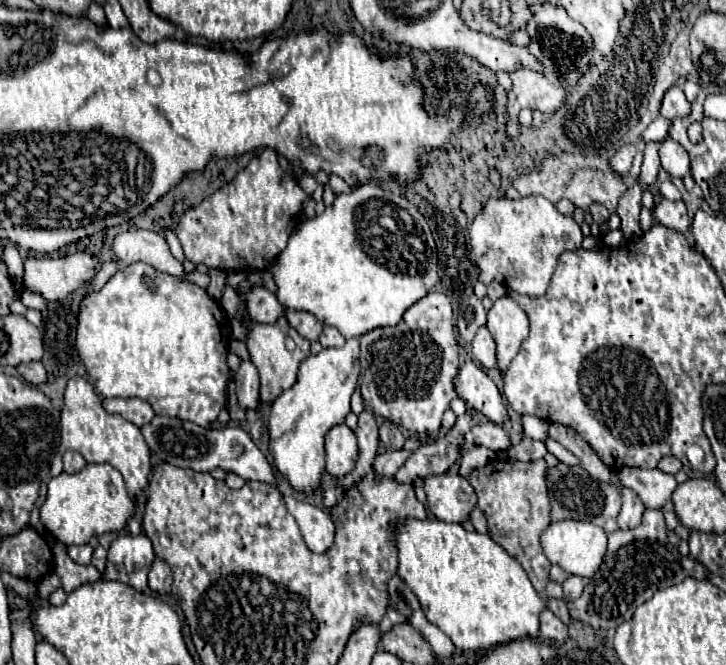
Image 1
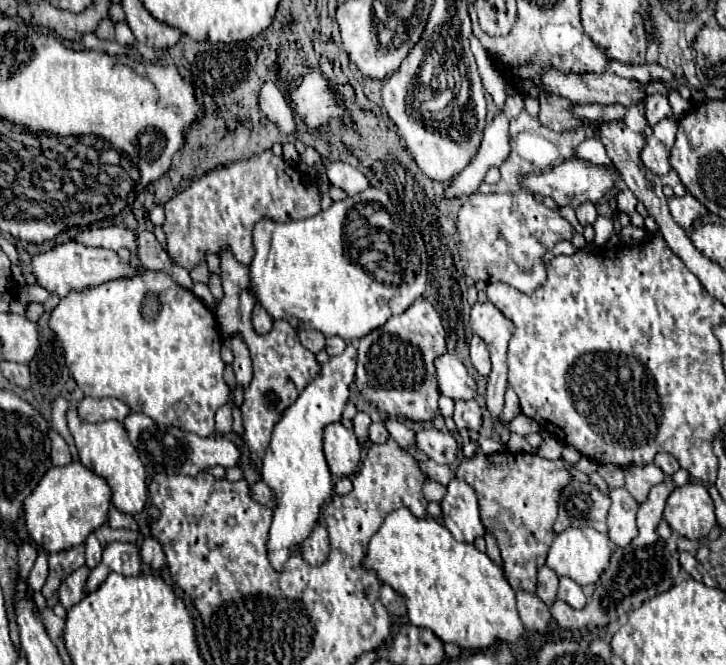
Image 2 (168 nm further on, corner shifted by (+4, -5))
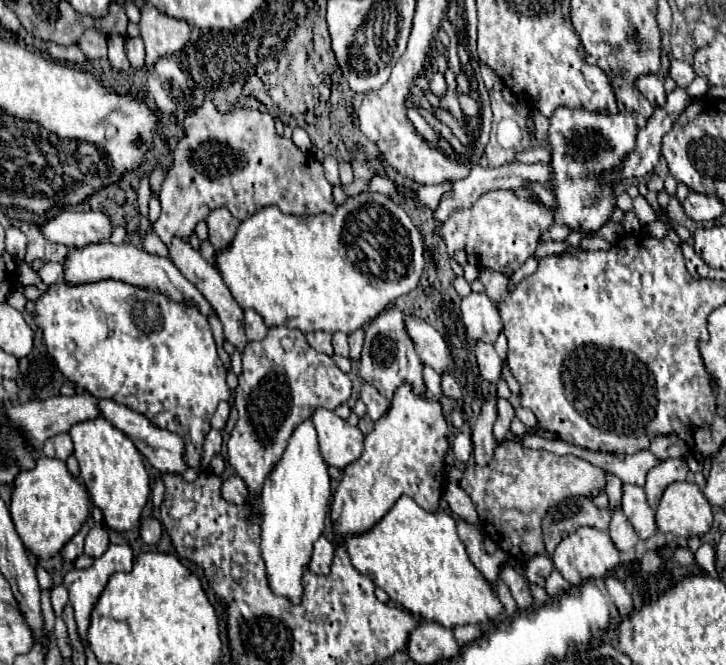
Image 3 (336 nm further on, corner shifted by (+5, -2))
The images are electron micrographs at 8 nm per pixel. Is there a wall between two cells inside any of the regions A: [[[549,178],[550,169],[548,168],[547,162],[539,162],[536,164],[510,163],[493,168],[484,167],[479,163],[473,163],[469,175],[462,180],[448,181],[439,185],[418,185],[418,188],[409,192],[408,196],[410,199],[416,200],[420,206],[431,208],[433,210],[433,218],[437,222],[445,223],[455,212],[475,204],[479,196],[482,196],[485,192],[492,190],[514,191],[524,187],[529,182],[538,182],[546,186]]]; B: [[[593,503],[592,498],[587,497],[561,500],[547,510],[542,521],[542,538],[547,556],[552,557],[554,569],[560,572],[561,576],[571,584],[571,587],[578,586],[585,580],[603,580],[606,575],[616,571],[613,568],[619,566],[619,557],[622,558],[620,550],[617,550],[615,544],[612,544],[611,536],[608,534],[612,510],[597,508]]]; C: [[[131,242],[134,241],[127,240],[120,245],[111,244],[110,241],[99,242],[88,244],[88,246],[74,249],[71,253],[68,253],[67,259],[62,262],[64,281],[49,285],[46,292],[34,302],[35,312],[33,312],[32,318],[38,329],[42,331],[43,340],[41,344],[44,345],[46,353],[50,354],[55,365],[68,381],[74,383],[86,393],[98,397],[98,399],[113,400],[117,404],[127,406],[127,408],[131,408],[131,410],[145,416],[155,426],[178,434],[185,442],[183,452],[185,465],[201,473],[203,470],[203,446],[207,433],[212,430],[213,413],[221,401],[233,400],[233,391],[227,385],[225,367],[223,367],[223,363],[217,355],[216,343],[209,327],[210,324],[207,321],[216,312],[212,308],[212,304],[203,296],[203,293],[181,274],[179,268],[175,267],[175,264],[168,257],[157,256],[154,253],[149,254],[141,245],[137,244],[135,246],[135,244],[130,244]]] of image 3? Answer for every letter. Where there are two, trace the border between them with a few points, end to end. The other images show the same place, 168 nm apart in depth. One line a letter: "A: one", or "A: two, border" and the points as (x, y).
A: two, border (450, 181), (449, 188), (441, 196), (433, 209)
B: two, border (607, 531), (589, 526), (578, 527), (559, 541), (552, 557)
C: two, border (63, 281), (84, 283), (119, 279), (196, 307), (207, 318)

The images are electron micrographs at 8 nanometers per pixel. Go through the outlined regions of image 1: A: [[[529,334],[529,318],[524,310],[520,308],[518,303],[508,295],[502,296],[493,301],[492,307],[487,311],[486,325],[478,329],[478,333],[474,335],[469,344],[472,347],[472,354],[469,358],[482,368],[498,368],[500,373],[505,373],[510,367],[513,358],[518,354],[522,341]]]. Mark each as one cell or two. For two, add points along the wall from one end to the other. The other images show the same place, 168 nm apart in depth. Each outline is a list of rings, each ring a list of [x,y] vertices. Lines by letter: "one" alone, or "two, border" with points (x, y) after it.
A: two, border (485, 325), (495, 343), (497, 366)

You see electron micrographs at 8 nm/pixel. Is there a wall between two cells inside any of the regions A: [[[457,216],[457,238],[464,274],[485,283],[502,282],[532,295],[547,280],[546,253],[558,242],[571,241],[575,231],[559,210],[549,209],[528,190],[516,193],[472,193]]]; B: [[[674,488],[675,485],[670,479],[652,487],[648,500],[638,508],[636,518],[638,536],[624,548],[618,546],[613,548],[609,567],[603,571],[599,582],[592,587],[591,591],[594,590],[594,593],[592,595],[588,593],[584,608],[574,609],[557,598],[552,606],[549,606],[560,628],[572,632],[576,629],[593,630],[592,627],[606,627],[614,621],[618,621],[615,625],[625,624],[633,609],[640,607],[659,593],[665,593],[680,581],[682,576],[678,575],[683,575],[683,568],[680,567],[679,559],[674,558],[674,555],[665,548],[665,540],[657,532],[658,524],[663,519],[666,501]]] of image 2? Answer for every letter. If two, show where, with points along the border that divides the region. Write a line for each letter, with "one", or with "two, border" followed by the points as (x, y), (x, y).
A: one
B: one

